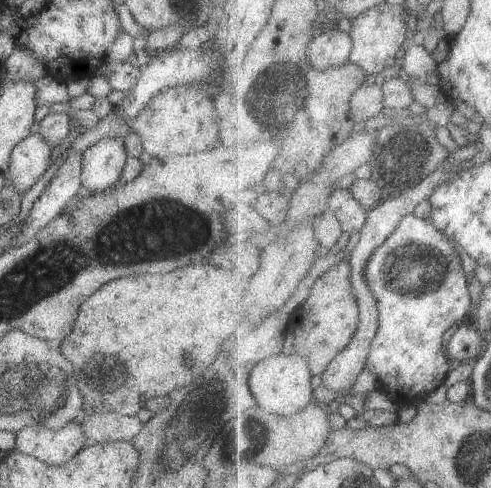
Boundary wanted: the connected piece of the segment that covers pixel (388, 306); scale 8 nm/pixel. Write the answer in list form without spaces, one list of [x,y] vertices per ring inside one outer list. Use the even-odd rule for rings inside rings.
[[[411,214],[403,220],[398,230],[372,255],[366,267],[366,276],[370,288],[374,290],[374,294],[376,294],[377,299],[380,300],[379,307],[381,310],[380,330],[374,339],[367,366],[379,379],[378,384],[384,393],[387,393],[394,402],[396,402],[398,409],[401,410],[404,406],[416,406],[419,401],[425,402],[426,398],[434,392],[434,389],[440,388],[440,386],[446,382],[446,378],[448,378],[448,374],[450,374],[452,370],[452,364],[450,363],[453,359],[449,354],[449,342],[461,324],[470,321],[472,318],[474,298],[472,298],[472,292],[470,292],[470,286],[468,286],[468,278],[466,278],[464,264],[462,264],[462,256],[460,256],[460,252],[456,251],[450,238],[448,240],[447,234],[436,226],[436,223],[432,220],[424,220],[416,214]]]

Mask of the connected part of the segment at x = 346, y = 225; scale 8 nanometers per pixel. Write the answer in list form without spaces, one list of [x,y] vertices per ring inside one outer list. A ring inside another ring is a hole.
[[[350,188],[336,189],[329,203],[346,233],[350,233],[351,236],[358,230],[362,232],[368,222],[370,210],[354,196]]]

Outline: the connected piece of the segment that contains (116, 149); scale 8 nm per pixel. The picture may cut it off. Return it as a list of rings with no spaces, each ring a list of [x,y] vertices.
[[[118,136],[103,138],[81,154],[83,191],[103,191],[119,180],[122,168],[126,166],[124,139]]]

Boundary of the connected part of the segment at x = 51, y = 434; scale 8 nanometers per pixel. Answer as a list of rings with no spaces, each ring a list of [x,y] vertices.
[[[76,421],[59,431],[26,427],[16,433],[16,451],[54,466],[66,464],[86,444],[86,435]]]

